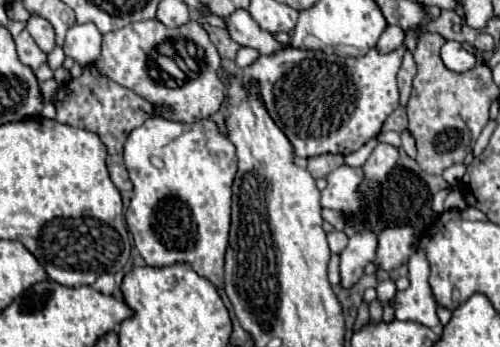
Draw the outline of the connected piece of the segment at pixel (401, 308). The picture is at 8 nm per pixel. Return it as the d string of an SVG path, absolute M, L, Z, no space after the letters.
M415 250L413 258L409 258L409 288L397 292L395 296L395 318L397 320L415 320L429 328L439 324L435 314L437 302L433 298L429 286L429 262L425 258L425 250Z

